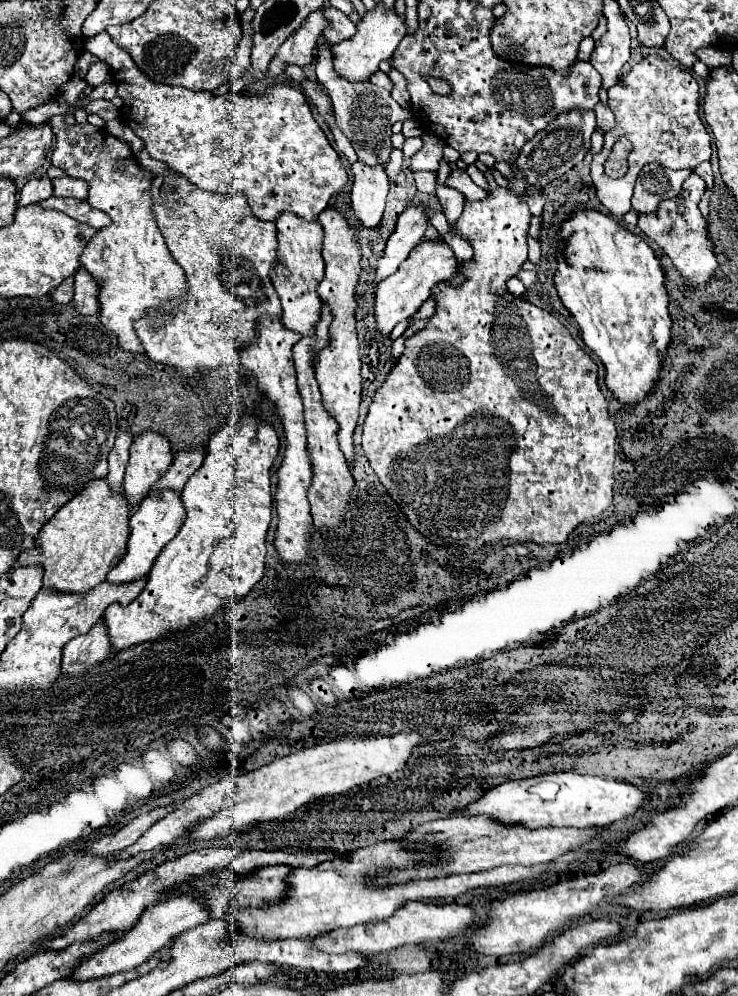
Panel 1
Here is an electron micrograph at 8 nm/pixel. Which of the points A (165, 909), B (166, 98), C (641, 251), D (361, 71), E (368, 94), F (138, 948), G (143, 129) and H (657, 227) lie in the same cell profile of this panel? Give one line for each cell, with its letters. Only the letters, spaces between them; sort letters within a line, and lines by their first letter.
A F
B G
C
D
E
H

